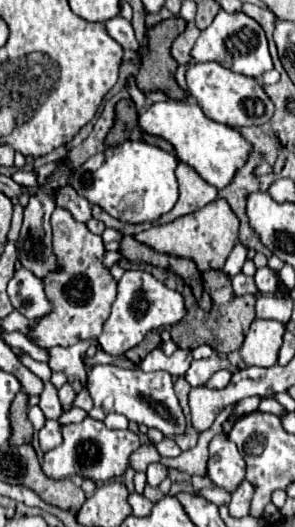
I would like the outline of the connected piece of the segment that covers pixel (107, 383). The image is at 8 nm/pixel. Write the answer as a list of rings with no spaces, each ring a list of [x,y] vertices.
[[[94,365],[88,371],[86,389],[90,391],[94,405],[102,407],[104,413],[120,413],[128,421],[142,423],[146,427],[156,427],[164,435],[182,433],[186,427],[182,409],[174,393],[172,375],[168,371],[144,373],[136,369],[120,369],[114,365]]]

